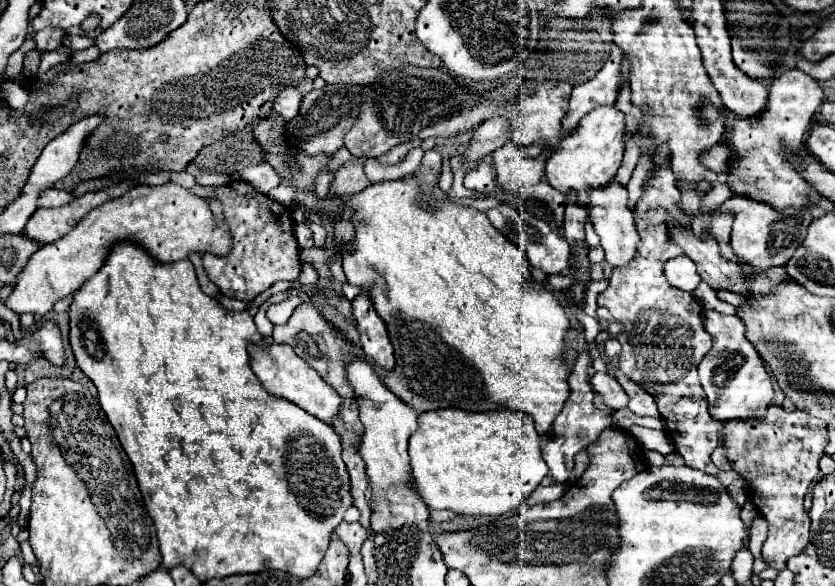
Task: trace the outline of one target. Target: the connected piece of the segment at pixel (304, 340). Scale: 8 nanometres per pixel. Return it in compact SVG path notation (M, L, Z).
M292 287L292 289L286 289L284 293L286 293L288 299L290 299L290 297L300 297L302 303L292 311L292 317L290 317L284 325L274 325L272 339L274 339L276 343L286 343L286 345L290 345L290 347L294 349L294 353L296 353L298 357L302 357L310 367L314 367L314 369L318 371L318 375L320 375L326 383L330 383L344 399L354 397L352 387L350 387L350 383L346 381L346 375L344 375L344 357L342 357L344 353L350 351L350 345L346 345L344 339L342 339L342 335L340 335L338 331L334 331L334 329L326 323L326 319L318 313L318 309L314 307L312 299L310 299L304 291Z

